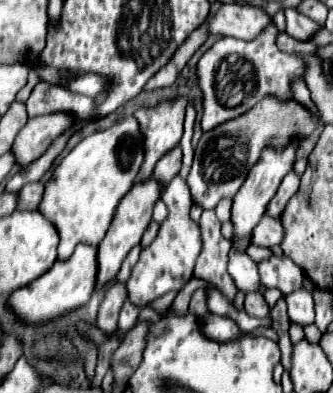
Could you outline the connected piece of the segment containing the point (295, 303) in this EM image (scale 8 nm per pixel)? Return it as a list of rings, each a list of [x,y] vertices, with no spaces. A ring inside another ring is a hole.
[[[297,289],[289,295],[285,295],[285,301],[287,301],[287,309],[289,309],[289,317],[293,323],[299,323],[299,325],[309,325],[313,323],[313,297],[309,291],[305,289]]]

